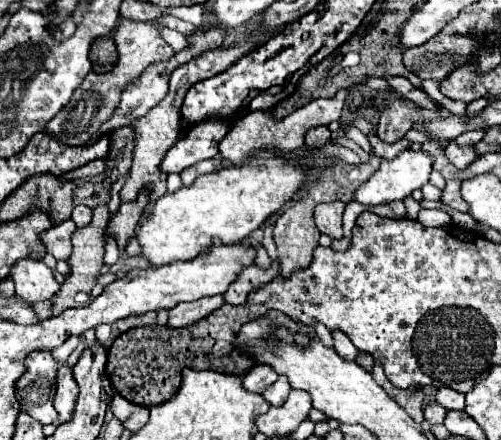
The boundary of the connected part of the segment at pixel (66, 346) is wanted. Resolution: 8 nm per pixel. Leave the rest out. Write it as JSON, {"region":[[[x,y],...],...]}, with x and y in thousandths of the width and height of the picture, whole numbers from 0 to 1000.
{"region":[[[144,764],[144,768],[136,768],[124,786],[108,791],[108,795],[104,795],[104,809],[112,814],[112,823],[124,827],[124,823],[144,805],[144,795],[156,786],[156,777],[160,777],[160,764]]]}

